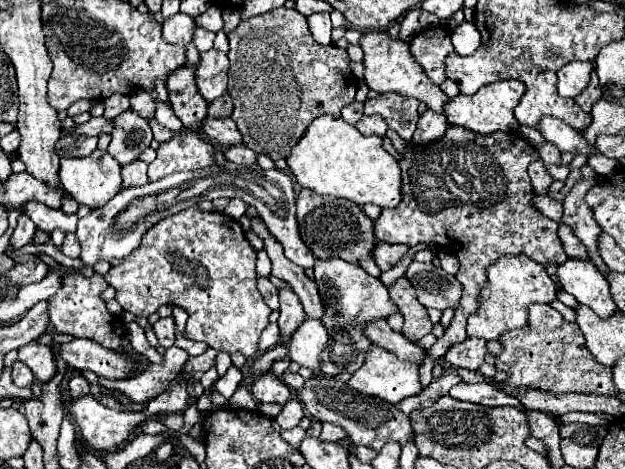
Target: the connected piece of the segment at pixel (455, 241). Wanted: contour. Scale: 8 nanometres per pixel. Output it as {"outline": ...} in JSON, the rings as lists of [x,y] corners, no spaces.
{"outline":[[[449,125],[445,135],[429,145],[417,145],[407,147],[403,153],[401,165],[401,177],[403,177],[403,199],[397,209],[383,209],[381,217],[375,221],[375,237],[383,243],[403,243],[409,247],[415,247],[417,243],[435,245],[439,249],[447,249],[451,245],[451,253],[459,259],[461,267],[457,271],[457,279],[463,285],[463,299],[459,309],[455,311],[455,317],[451,325],[445,329],[445,335],[437,339],[437,343],[429,349],[433,361],[447,353],[449,345],[465,341],[465,323],[469,313],[475,313],[479,309],[479,293],[483,291],[483,285],[487,283],[487,265],[493,265],[503,255],[527,255],[529,259],[543,263],[545,267],[549,263],[561,265],[567,261],[567,255],[563,251],[563,245],[557,237],[557,223],[543,217],[533,207],[533,187],[531,179],[527,175],[527,167],[531,161],[537,161],[539,153],[533,145],[529,145],[519,133],[491,133],[491,135],[479,135],[475,131],[469,131],[459,125]]]}

